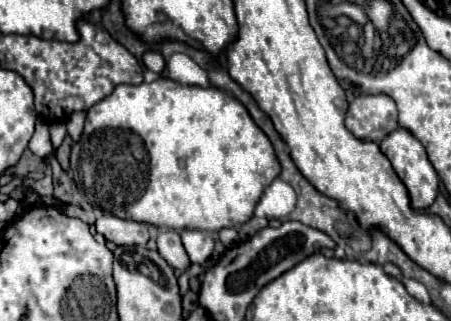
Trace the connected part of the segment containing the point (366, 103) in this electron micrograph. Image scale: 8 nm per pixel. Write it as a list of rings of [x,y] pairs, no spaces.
[[[387,94],[357,96],[347,110],[345,126],[359,140],[381,142],[393,128],[397,128],[395,100]]]

